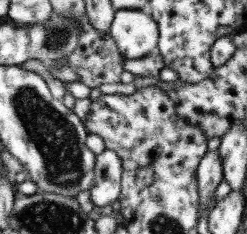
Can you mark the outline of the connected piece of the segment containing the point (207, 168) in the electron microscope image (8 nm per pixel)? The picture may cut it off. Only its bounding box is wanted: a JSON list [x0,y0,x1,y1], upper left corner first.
[196,151,224,218]

